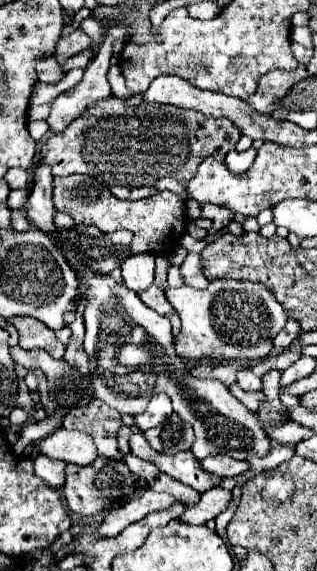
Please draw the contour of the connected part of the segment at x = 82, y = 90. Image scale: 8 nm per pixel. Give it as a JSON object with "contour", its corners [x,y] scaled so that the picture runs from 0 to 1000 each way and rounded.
{"contour":[[[379,40],[379,44],[347,44],[334,61],[328,61],[328,72],[315,75],[315,82],[303,86],[303,100],[284,107],[284,114],[271,117],[265,124],[265,135],[259,142],[227,152],[221,159],[202,159],[196,166],[183,166],[164,180],[164,191],[158,191],[158,201],[151,201],[151,219],[170,233],[189,233],[202,229],[202,222],[215,222],[215,215],[227,208],[240,208],[240,201],[252,201],[252,194],[265,194],[265,187],[290,187],[290,180],[309,180],[315,173],[334,173],[350,168],[347,145],[341,145],[341,121],[347,121],[347,100],[353,100],[353,75],[366,68],[379,72],[397,72],[410,61],[410,47],[397,47],[397,40]]]}

